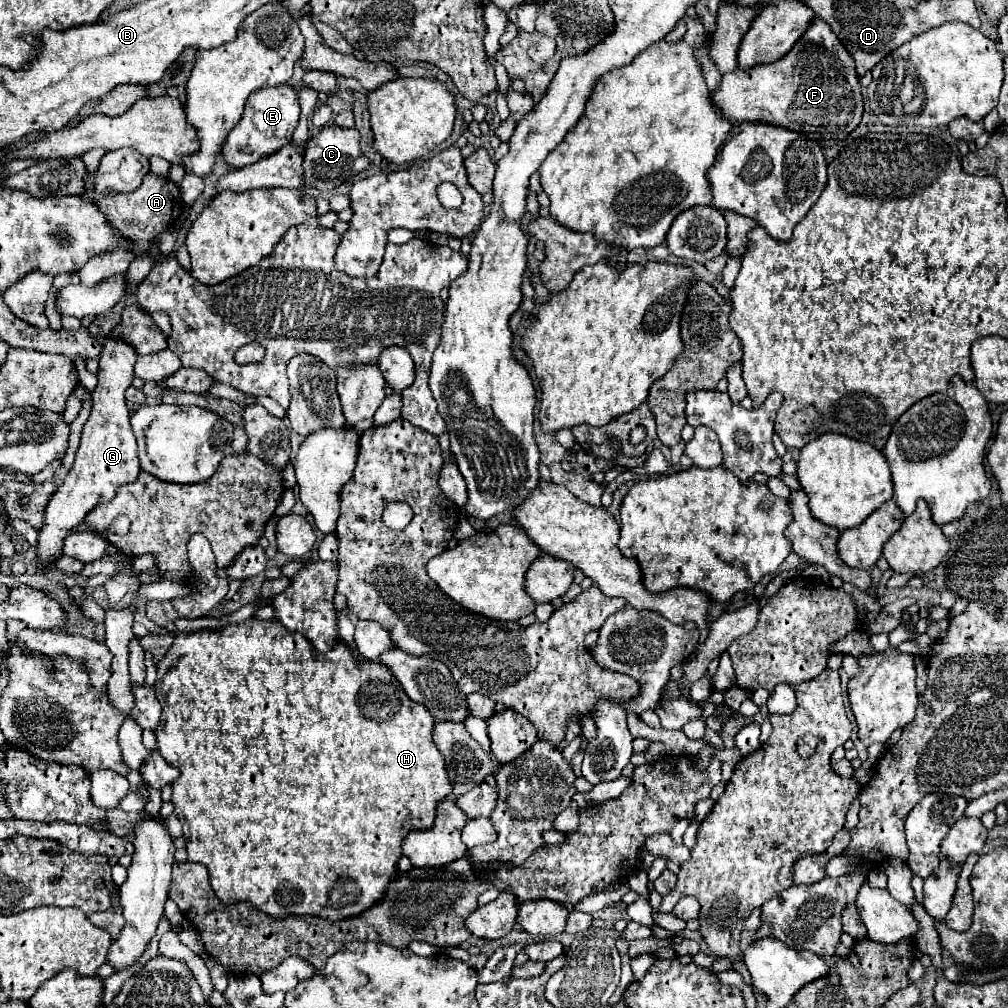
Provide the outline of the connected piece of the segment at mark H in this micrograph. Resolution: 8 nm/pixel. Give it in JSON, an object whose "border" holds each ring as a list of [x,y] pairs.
{"border":[[[250,617],[242,623],[226,623],[218,629],[178,633],[168,653],[156,663],[156,669],[158,677],[154,689],[162,705],[160,725],[154,731],[158,737],[156,747],[172,767],[180,769],[180,777],[172,783],[174,813],[184,829],[188,859],[208,867],[214,893],[224,903],[248,901],[272,917],[316,915],[338,921],[354,917],[374,905],[384,895],[390,877],[398,873],[402,839],[412,829],[430,829],[438,803],[452,793],[444,757],[432,741],[434,719],[430,711],[406,697],[390,669],[378,665],[378,661],[358,659],[342,639],[330,653],[314,653],[306,637],[282,629],[274,617],[266,621]]]}

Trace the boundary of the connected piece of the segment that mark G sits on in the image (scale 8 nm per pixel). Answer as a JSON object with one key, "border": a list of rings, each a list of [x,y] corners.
{"border":[[[106,337],[104,349],[100,353],[98,385],[92,393],[92,413],[82,429],[82,441],[76,451],[76,461],[68,475],[64,477],[62,487],[54,491],[44,515],[44,527],[38,535],[38,561],[42,567],[48,567],[58,555],[62,555],[62,541],[72,527],[84,521],[84,515],[100,503],[114,499],[120,485],[134,483],[140,473],[140,463],[136,455],[136,437],[130,429],[130,411],[124,403],[124,393],[134,379],[134,363],[138,355],[134,349],[122,341]]]}

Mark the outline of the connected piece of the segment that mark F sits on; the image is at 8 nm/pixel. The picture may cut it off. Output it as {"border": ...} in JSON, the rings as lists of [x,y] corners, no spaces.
{"border":[[[820,17],[810,23],[782,59],[746,71],[736,68],[722,75],[720,87],[712,91],[712,103],[734,125],[742,121],[780,125],[808,135],[820,147],[832,147],[846,139],[860,123],[864,109],[854,61]]]}

